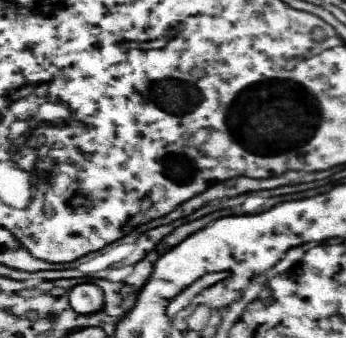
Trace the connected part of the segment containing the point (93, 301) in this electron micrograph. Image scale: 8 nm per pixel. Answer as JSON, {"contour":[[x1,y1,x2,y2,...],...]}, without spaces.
{"contour":[[85,282,85,284,75,286,69,292,69,302,71,302,71,308,79,314,99,312,101,304,103,304,103,292,101,292,99,286,95,286,91,282]]}

